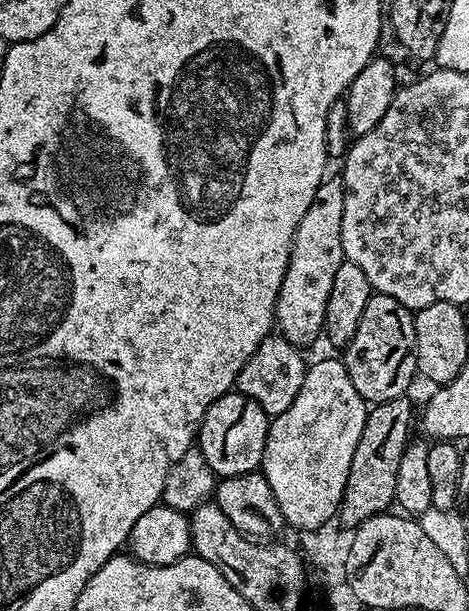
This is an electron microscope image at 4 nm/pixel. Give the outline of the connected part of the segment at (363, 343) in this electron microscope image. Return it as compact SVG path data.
M372 293L369 304L365 304L361 324L353 332L353 340L342 351L341 361L364 402L374 404L404 397L411 381L417 378L414 313L405 304L393 300L393 296Z

